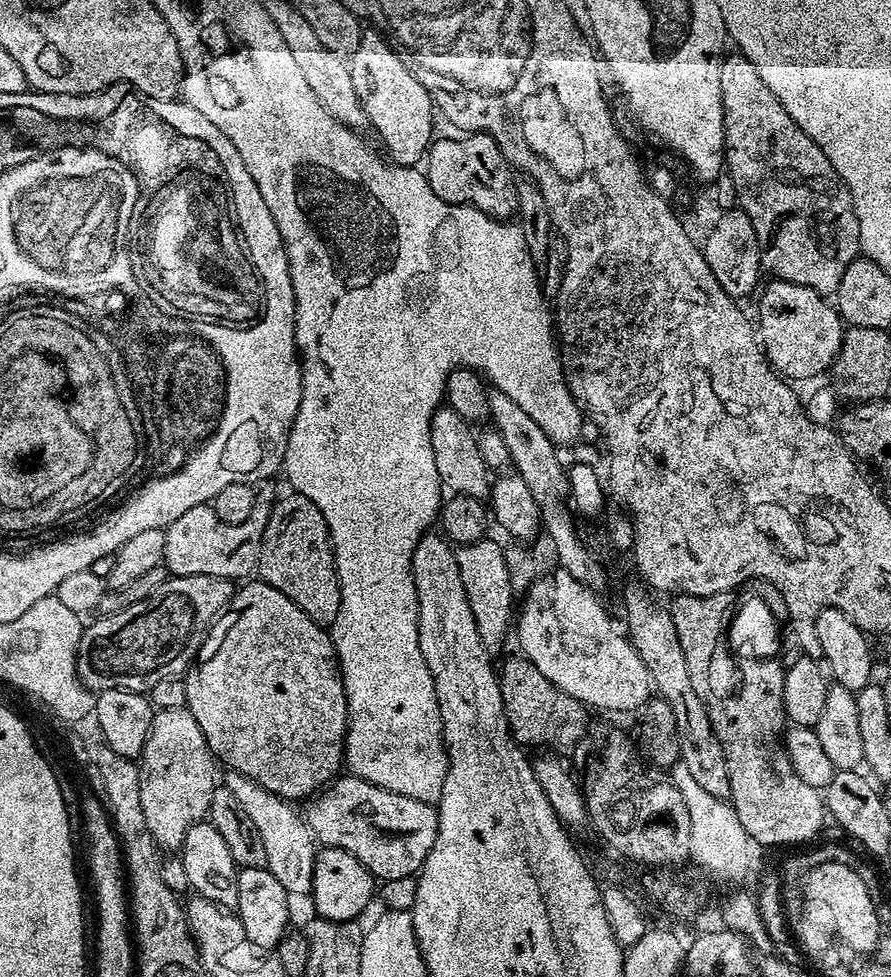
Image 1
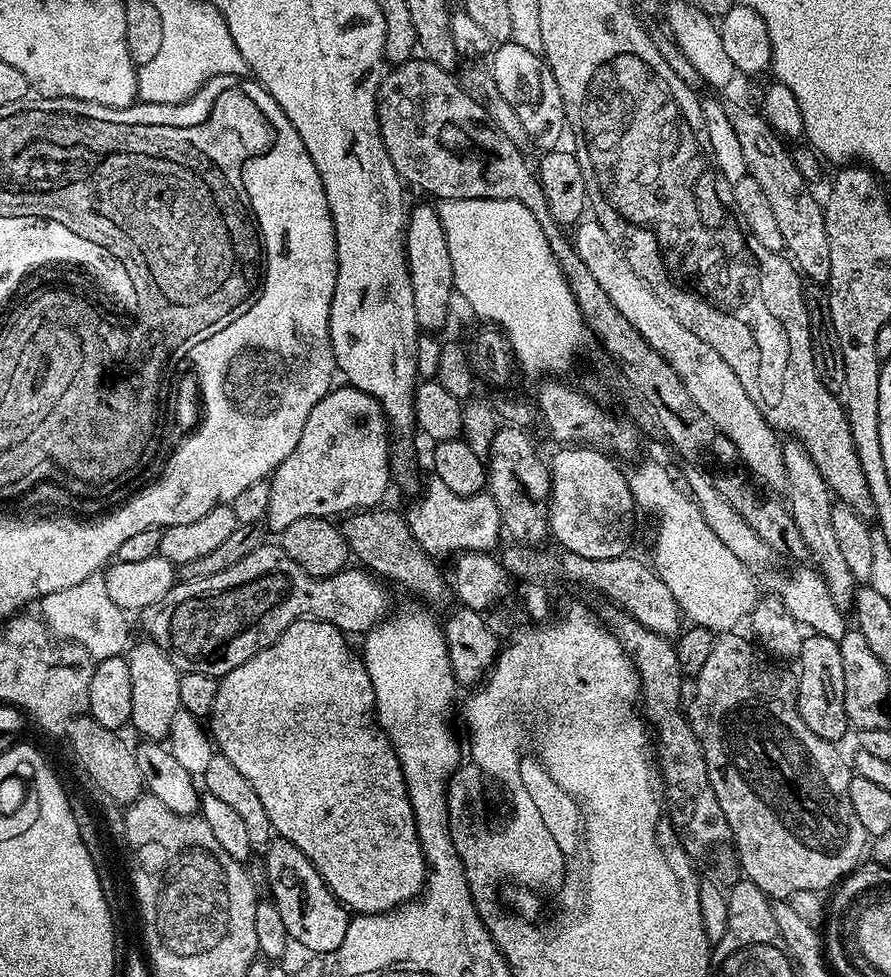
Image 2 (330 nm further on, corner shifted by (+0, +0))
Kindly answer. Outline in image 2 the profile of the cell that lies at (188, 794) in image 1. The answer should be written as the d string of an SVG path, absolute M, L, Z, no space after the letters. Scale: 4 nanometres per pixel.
M144 638L141 641L141 644L133 643L126 652L130 666L130 710L132 711L130 724L141 732L139 734L141 737L163 741L169 735L175 715L181 710L178 698L181 673L153 640Z

